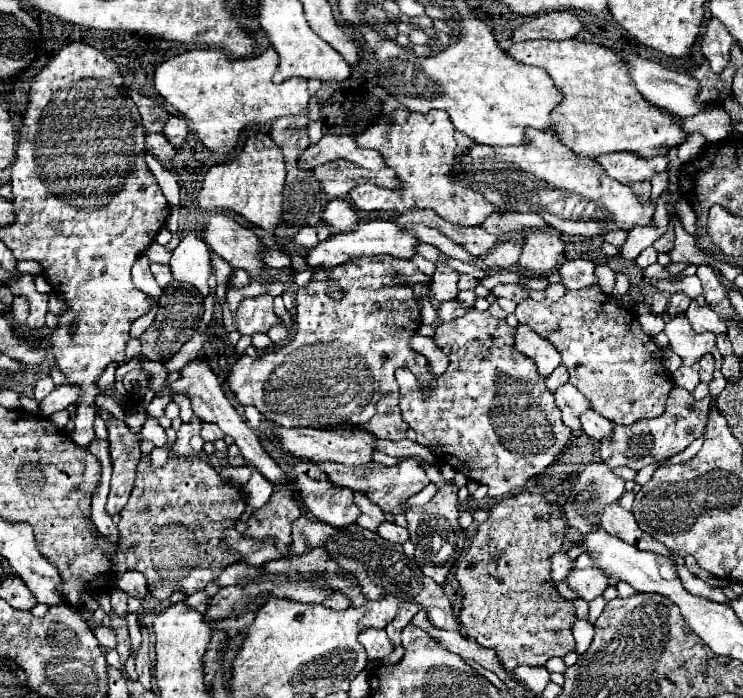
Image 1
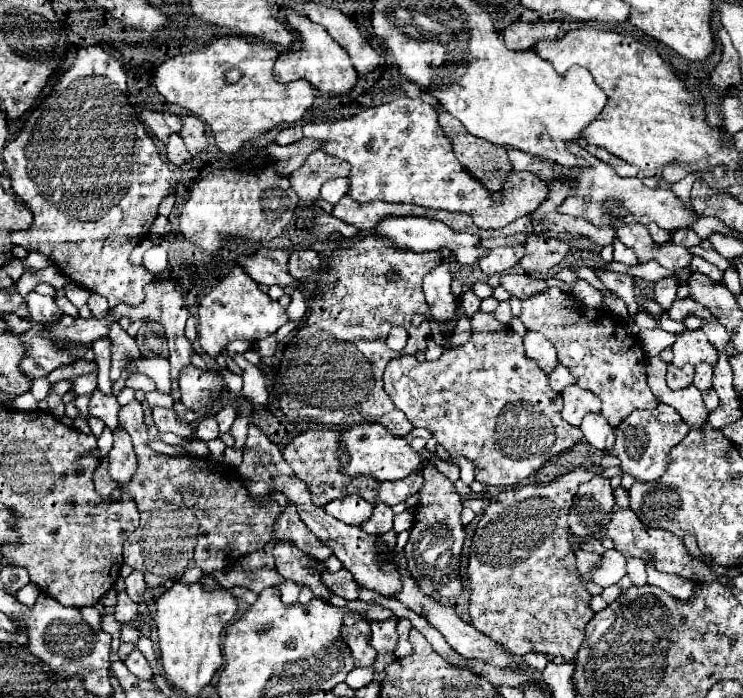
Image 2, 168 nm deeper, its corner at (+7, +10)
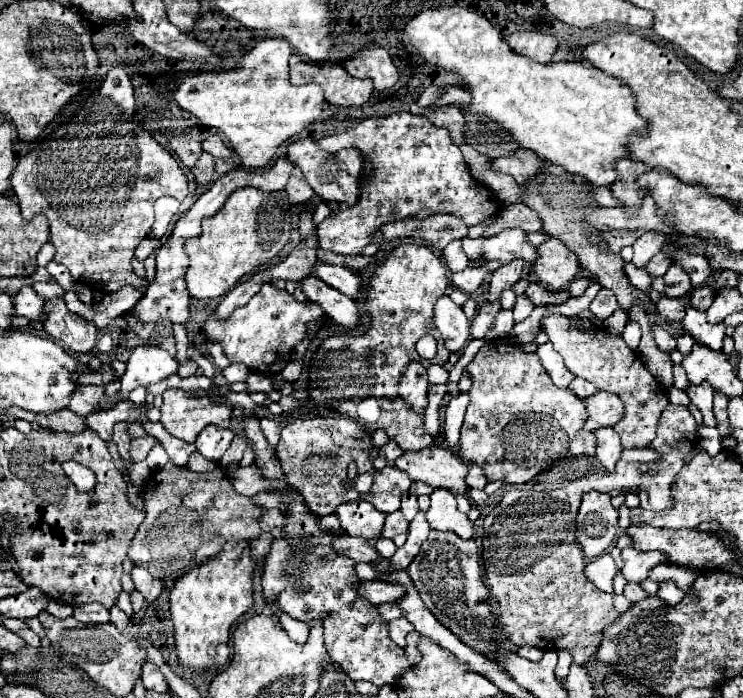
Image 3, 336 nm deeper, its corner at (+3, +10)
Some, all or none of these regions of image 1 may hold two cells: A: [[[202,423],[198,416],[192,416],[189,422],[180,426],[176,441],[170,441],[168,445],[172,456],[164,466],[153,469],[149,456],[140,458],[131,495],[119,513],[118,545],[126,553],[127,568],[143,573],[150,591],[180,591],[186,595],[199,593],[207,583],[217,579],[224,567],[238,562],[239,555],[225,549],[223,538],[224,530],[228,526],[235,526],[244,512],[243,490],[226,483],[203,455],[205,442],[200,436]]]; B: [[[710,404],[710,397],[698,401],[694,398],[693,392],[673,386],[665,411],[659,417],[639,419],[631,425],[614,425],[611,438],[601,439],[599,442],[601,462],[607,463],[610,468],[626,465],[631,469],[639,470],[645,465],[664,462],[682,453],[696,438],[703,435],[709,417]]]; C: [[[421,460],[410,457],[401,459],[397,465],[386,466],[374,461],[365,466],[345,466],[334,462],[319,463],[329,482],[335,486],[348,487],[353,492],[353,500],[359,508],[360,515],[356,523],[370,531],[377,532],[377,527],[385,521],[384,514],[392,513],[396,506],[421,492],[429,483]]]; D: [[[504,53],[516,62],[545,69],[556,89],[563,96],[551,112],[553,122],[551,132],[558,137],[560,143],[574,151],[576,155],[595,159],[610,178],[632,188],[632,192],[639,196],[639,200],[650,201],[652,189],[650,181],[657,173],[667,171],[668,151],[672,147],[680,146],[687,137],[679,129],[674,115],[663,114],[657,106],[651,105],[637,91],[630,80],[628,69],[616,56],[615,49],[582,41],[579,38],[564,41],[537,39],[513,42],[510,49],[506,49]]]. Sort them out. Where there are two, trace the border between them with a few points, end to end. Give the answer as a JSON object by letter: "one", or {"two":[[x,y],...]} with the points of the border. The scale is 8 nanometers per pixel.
{"A":{"two":[[172,455],[181,457],[202,455]]},"B":"one","C":{"two":[[353,492],[359,490],[364,493],[384,513]]},"D":{"two":[[666,156],[643,157],[631,150],[618,150],[605,152],[594,158]]}}

